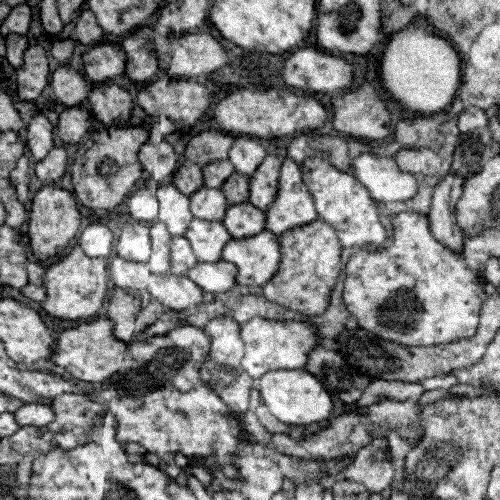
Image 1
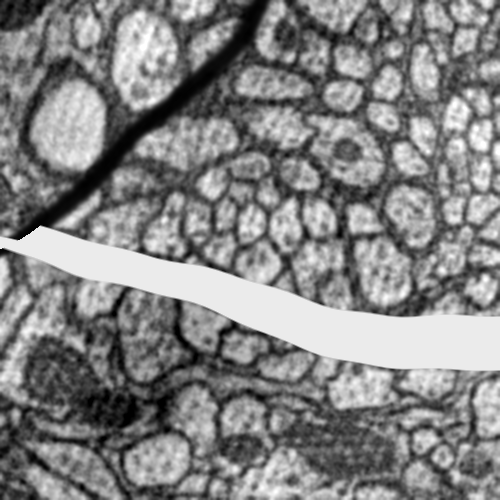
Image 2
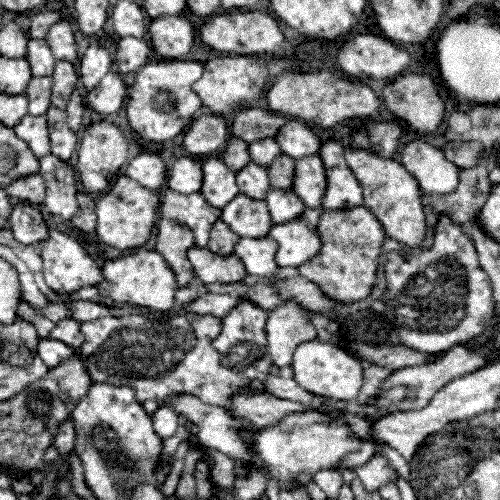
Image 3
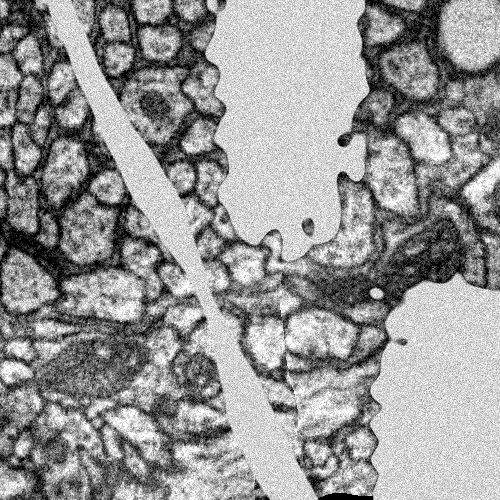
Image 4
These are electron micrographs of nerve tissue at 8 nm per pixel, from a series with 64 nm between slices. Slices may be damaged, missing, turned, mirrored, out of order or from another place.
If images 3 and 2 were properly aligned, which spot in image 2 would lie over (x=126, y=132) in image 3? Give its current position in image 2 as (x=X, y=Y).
(x=384, y=188)

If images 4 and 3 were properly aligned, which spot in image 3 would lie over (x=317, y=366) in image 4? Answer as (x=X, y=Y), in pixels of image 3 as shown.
(x=327, y=400)

